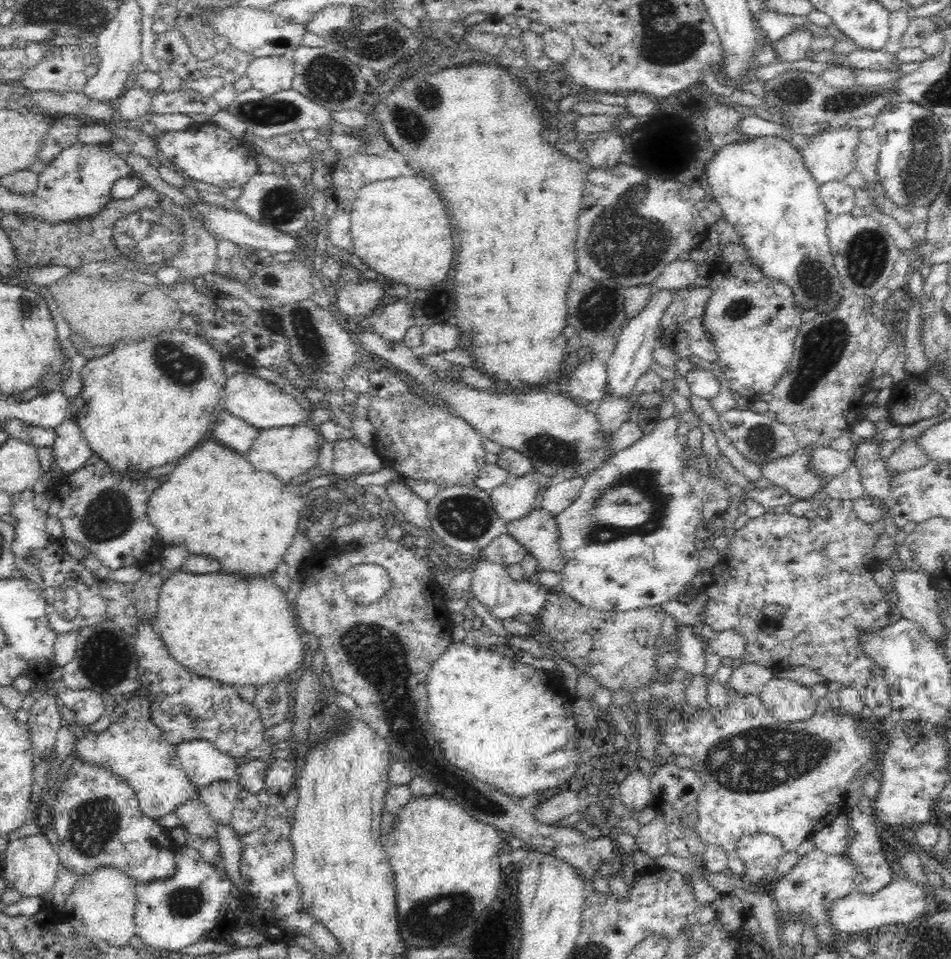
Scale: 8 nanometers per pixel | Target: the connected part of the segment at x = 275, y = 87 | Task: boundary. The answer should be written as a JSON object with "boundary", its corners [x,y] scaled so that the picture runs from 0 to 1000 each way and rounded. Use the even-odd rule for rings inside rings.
{"boundary":[[[302,57],[268,59],[259,73],[264,90],[282,100],[307,93],[309,78],[307,59]]]}

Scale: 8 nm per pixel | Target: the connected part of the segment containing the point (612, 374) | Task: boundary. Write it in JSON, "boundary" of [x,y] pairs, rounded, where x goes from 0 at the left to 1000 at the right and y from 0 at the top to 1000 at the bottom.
{"boundary":[[[692,302],[685,309],[681,318],[662,336],[656,340],[649,350],[649,359],[645,364],[646,369],[638,376],[639,398],[637,401],[637,412],[661,413],[669,398],[675,390],[682,388],[687,380],[686,368],[692,361],[692,340],[698,331],[699,324],[707,316],[709,304],[707,302]]]}

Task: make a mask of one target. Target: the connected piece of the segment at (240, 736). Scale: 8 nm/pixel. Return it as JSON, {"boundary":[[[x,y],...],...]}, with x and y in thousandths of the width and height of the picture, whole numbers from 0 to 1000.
{"boundary":[[[149,645],[146,649],[142,662],[142,677],[146,686],[145,707],[148,715],[152,715],[152,727],[159,732],[159,752],[172,762],[172,770],[184,777],[190,774],[212,771],[221,773],[227,781],[244,790],[277,791],[284,795],[285,805],[282,805],[279,821],[286,827],[300,831],[312,815],[312,799],[297,792],[289,791],[286,787],[286,777],[280,773],[280,758],[275,753],[275,746],[266,732],[254,729],[246,714],[234,712],[229,708],[211,706],[202,703],[181,686],[168,662],[162,658],[161,648]]]}

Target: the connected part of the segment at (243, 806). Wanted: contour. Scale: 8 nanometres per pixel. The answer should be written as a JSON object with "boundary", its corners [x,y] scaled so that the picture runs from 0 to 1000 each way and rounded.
{"boundary":[[[252,824],[251,832],[241,860],[252,872],[262,870],[273,861],[278,861],[280,847],[272,836],[272,830]]]}

